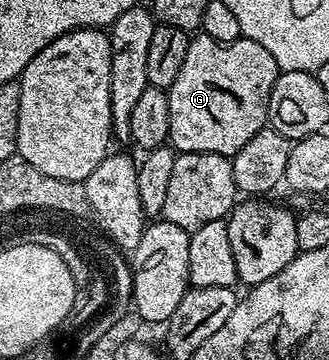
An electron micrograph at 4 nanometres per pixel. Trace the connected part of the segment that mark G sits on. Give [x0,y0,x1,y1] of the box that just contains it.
[167,34,279,158]

